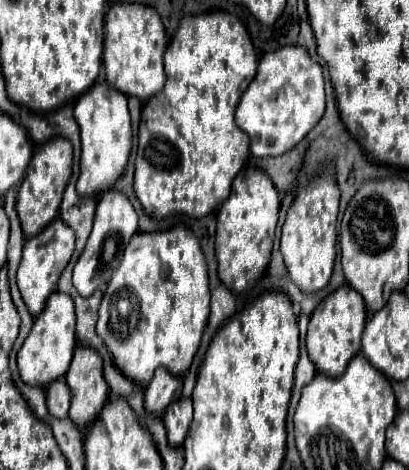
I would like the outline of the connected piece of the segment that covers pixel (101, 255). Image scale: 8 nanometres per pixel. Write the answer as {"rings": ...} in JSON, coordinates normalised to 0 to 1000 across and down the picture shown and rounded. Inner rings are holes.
{"rings":[[[262,404],[237,426],[232,447],[232,477],[222,489],[222,502],[208,519],[203,540],[193,545],[183,570],[178,570],[178,604],[193,617],[198,630],[222,630],[232,617],[252,617],[276,583],[276,574],[291,566],[301,549],[301,532],[315,515],[315,506],[335,494],[335,451],[311,426],[306,413],[286,404]]]}

